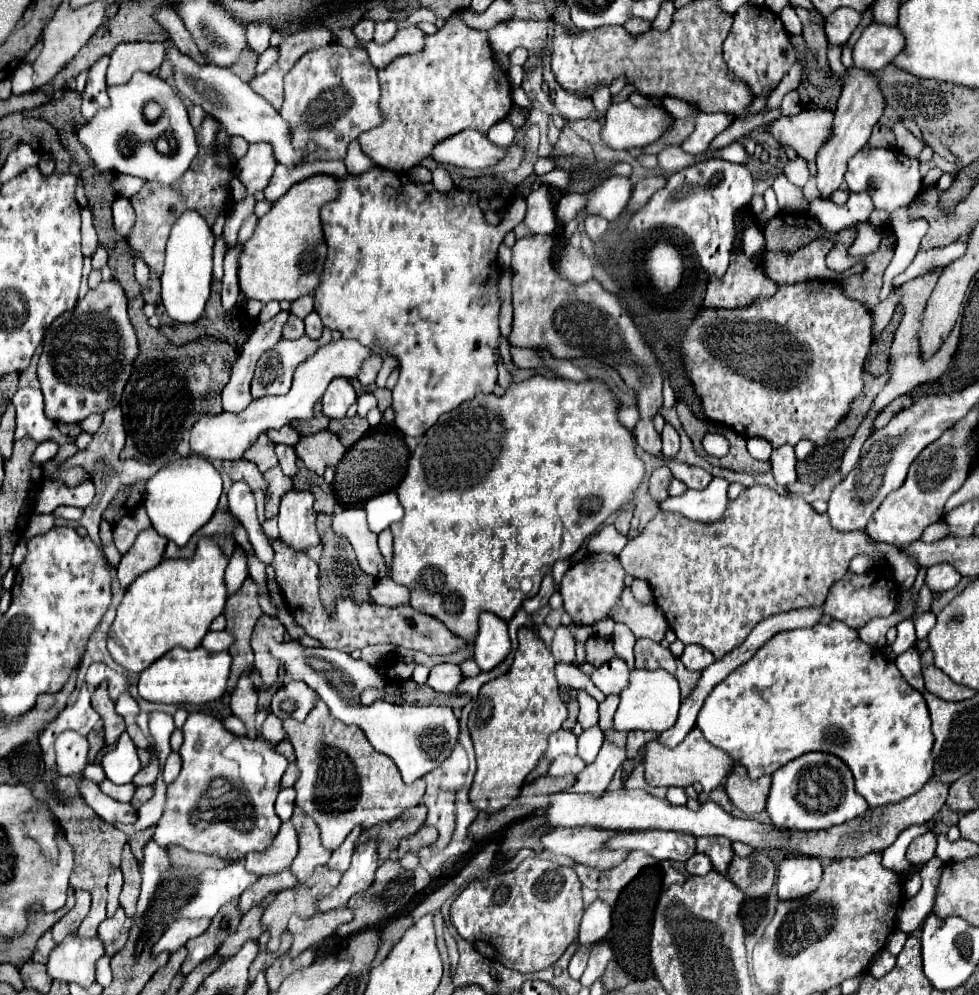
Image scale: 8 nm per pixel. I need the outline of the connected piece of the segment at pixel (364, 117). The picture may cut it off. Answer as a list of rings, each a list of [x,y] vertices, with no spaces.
[[[330,42],[324,48],[304,54],[284,78],[284,106],[282,118],[292,128],[292,142],[296,148],[304,148],[308,142],[316,142],[318,150],[308,156],[314,160],[344,160],[346,148],[358,134],[382,124],[378,108],[380,88],[378,70],[370,64],[364,48],[344,48]]]

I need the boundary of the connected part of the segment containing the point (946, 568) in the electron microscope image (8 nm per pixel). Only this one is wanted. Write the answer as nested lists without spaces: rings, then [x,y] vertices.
[[[934,564],[932,568],[928,568],[926,584],[932,592],[946,592],[954,588],[960,582],[960,578],[960,572],[956,572],[956,568],[950,568],[950,564]]]

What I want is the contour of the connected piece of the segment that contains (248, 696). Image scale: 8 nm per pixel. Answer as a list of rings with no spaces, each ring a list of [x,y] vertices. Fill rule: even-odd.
[[[246,668],[246,672],[240,676],[240,680],[238,680],[238,684],[236,684],[234,692],[232,692],[230,708],[232,708],[232,714],[238,716],[246,724],[248,738],[256,738],[256,726],[254,726],[256,706],[258,706],[256,686],[250,680],[250,668]]]

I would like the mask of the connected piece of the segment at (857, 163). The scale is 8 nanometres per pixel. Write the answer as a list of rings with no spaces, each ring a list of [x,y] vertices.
[[[864,146],[856,156],[852,156],[852,160],[848,162],[848,172],[846,172],[846,182],[850,192],[862,192],[868,190],[874,206],[886,212],[894,212],[900,206],[912,204],[914,198],[920,194],[922,190],[922,178],[920,178],[920,170],[918,170],[918,162],[914,158],[908,158],[906,154],[902,154],[900,150],[892,148],[872,148],[872,146]]]

